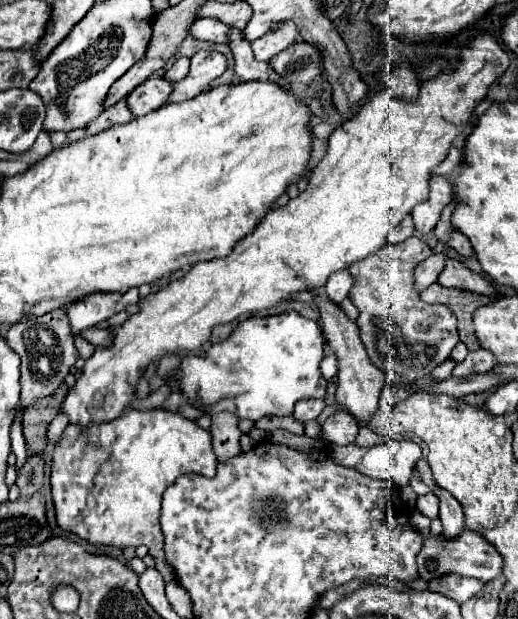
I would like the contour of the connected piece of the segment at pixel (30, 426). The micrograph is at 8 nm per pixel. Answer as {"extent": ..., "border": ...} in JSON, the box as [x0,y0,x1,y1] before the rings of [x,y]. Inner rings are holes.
{"extent":[22,384,66,454],"border":[[[62,384],[56,394],[52,394],[50,398],[42,398],[42,402],[36,402],[30,410],[26,410],[24,420],[22,420],[22,428],[24,428],[24,438],[28,444],[28,454],[42,454],[42,450],[46,448],[46,430],[48,424],[54,420],[54,416],[60,412],[60,404],[66,398],[66,384]]]}

